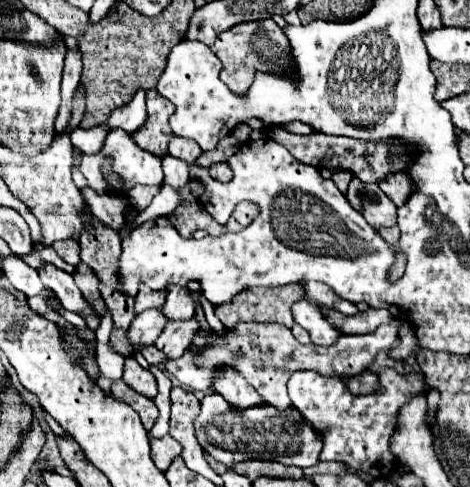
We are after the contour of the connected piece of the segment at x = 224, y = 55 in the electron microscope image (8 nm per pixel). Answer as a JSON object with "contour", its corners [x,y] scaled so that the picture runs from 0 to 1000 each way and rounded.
{"contour":[[[538,41],[513,45],[462,74],[449,94],[457,115],[470,123],[470,164],[500,189],[521,193],[543,160],[543,148],[581,148],[581,152],[615,152],[623,144],[615,82],[598,66],[598,57],[581,41]]]}

